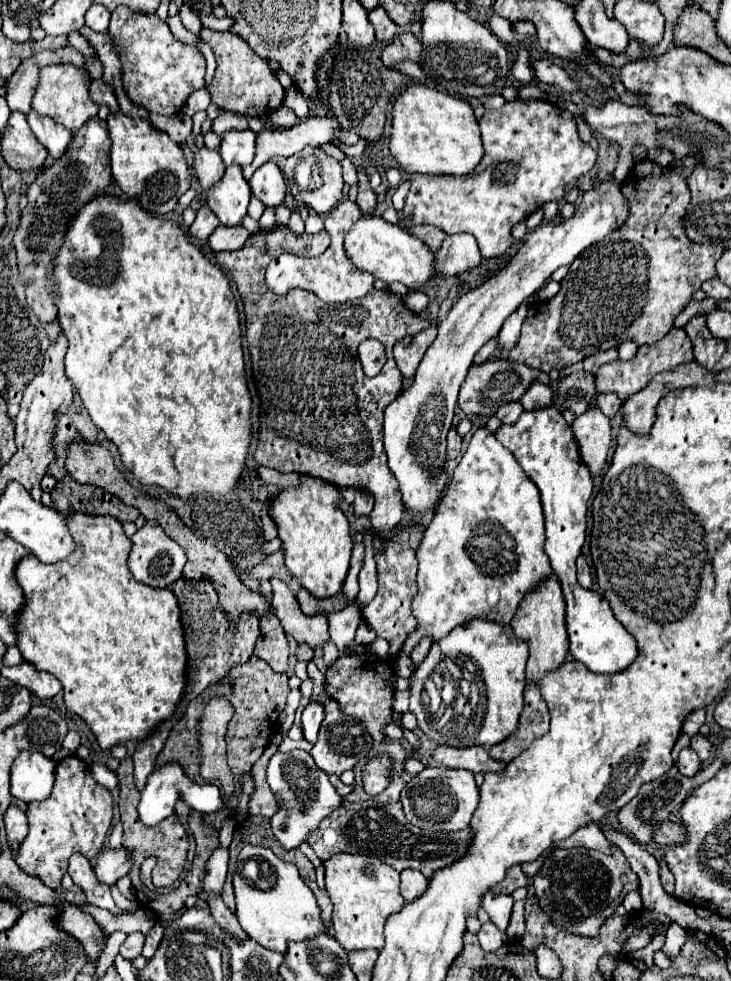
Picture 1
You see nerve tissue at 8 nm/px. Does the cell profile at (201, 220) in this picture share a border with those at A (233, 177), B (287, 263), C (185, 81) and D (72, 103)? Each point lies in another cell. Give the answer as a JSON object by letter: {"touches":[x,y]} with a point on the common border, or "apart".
{"A":{"touches":[213,212]},"B":"apart","C":"apart","D":"apart"}

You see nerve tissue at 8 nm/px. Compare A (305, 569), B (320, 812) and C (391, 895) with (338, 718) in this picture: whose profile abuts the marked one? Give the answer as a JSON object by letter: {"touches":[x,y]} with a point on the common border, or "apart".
{"A":"apart","B":{"touches":[316,764]},"C":"apart"}

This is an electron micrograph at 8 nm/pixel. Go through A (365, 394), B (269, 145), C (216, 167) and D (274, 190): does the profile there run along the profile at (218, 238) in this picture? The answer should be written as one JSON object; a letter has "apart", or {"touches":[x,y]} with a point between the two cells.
{"A":{"touches":[234,249]},"B":"apart","C":"apart","D":"apart"}

